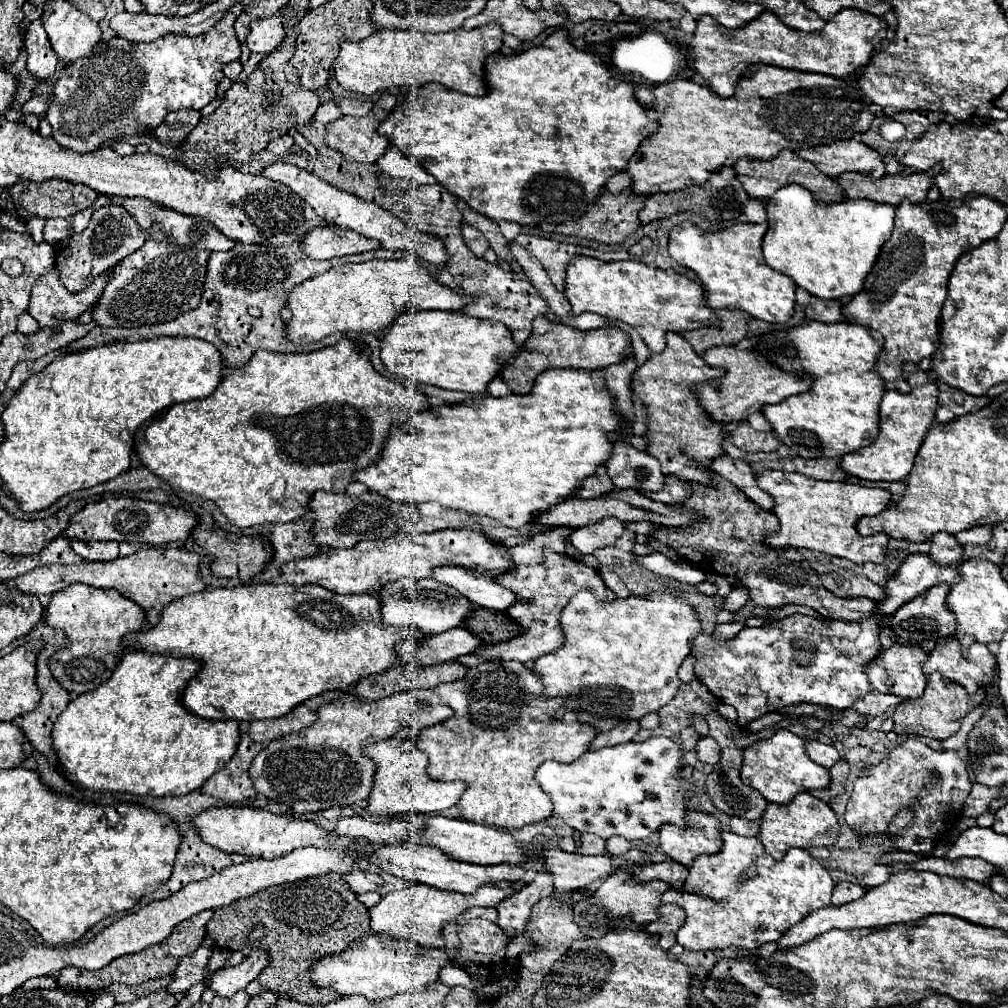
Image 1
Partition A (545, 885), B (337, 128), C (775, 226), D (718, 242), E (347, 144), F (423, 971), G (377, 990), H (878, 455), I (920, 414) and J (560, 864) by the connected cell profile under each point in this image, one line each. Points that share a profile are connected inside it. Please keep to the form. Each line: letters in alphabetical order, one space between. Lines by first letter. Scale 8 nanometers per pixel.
A
B E
C
D
F G
H I
J

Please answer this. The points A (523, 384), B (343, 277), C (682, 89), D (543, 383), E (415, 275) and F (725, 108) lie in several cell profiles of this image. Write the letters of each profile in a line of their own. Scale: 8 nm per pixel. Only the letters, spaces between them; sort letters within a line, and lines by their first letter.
A
B E
C F
D

